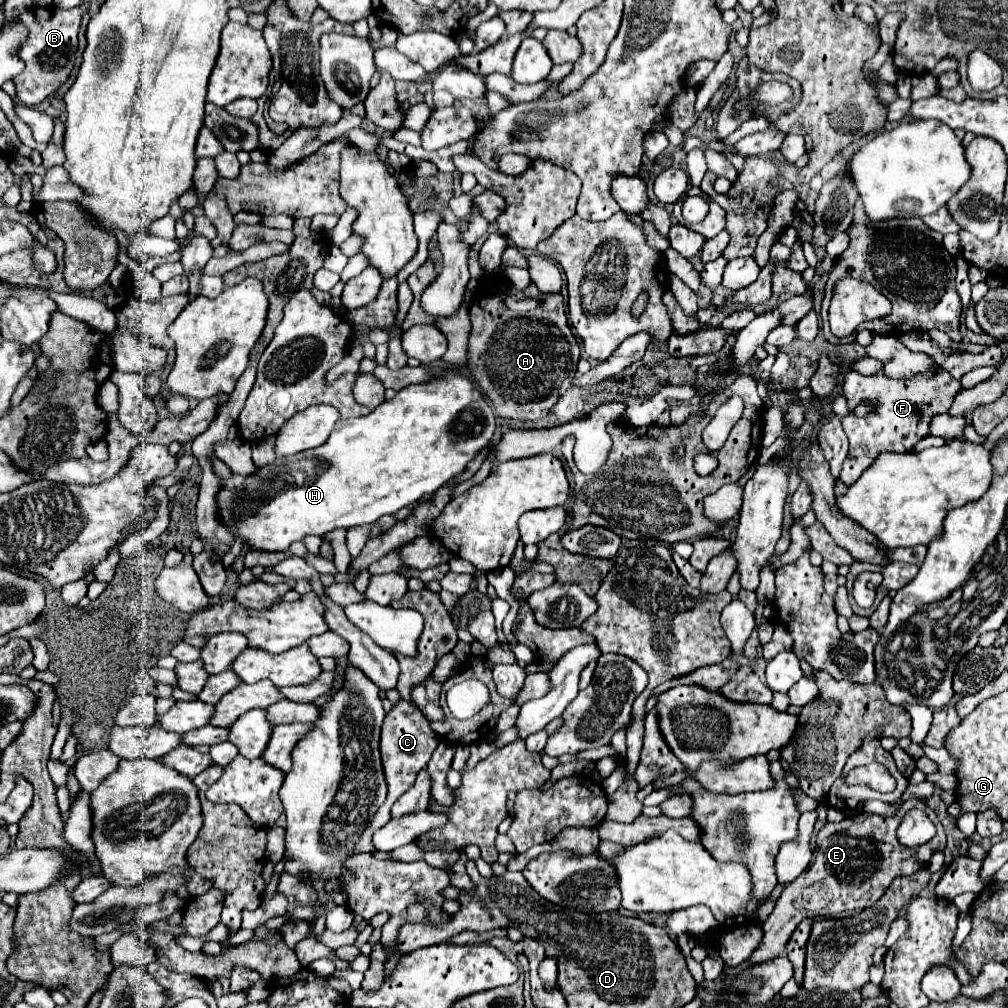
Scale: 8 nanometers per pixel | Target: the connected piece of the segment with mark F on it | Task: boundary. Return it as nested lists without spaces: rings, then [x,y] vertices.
[[[940,369],[940,373],[934,379],[912,377],[904,383],[886,379],[884,371],[880,371],[874,377],[866,377],[866,375],[860,375],[858,371],[850,371],[844,375],[842,389],[850,409],[854,409],[864,399],[870,399],[876,405],[876,411],[866,419],[858,419],[854,415],[848,415],[842,419],[844,433],[848,435],[848,441],[850,441],[850,453],[842,467],[840,479],[846,485],[852,485],[876,461],[880,453],[886,453],[886,451],[910,453],[914,445],[928,435],[928,421],[936,413],[946,413],[950,409],[954,395],[960,391],[960,381],[952,379],[944,369]]]

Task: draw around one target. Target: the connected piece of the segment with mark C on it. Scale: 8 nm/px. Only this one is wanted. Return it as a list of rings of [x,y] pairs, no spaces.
[[[398,699],[392,705],[392,711],[388,711],[386,717],[384,717],[382,741],[380,741],[384,775],[386,775],[386,781],[388,781],[388,797],[386,797],[384,805],[378,808],[372,821],[368,823],[368,829],[366,829],[364,835],[372,835],[376,829],[384,827],[390,821],[390,809],[392,809],[394,801],[414,785],[418,773],[426,767],[426,763],[432,757],[436,747],[438,747],[438,737],[430,729],[430,723],[424,717],[424,713],[420,713],[420,709],[416,709],[416,705],[412,701]]]

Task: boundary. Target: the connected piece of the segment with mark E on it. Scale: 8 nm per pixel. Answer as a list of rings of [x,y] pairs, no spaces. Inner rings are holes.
[[[918,799],[906,801],[894,819],[886,819],[886,817],[872,815],[872,813],[862,813],[854,819],[844,819],[840,823],[826,823],[818,831],[814,857],[812,857],[808,869],[796,881],[792,881],[784,889],[780,899],[776,901],[774,911],[768,915],[766,923],[762,925],[764,939],[748,961],[760,963],[760,961],[768,961],[768,959],[782,955],[792,931],[804,919],[852,917],[852,915],[864,911],[866,907],[872,907],[884,895],[884,891],[888,889],[888,885],[892,883],[894,877],[912,875],[914,871],[926,867],[932,853],[938,849],[944,849],[944,847],[946,847],[944,827],[940,825],[936,813],[930,811],[930,807]],[[910,809],[922,809],[924,813],[928,813],[932,823],[936,825],[936,837],[932,841],[928,841],[926,845],[918,845],[912,849],[904,847],[896,835],[896,829],[900,827],[902,817]]]

